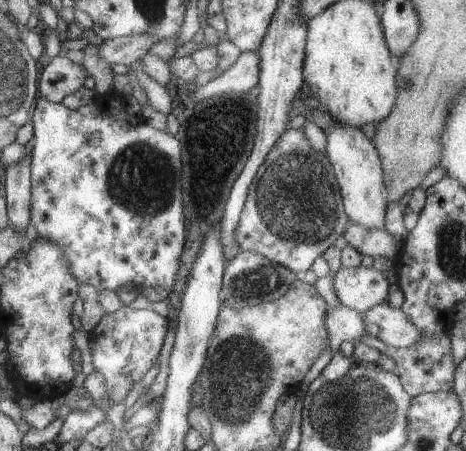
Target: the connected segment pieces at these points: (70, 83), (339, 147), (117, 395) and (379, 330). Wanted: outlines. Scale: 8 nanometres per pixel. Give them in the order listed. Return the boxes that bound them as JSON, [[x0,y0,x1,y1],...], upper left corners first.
[[38,55,89,103],[324,119,387,230],[90,305,169,405],[362,302,422,348]]

